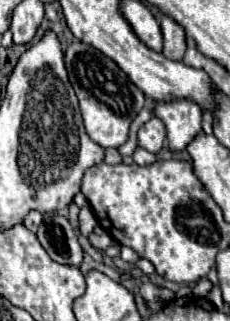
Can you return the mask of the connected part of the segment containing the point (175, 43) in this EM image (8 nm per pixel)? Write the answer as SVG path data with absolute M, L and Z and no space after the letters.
M162 16L162 34L164 34L164 56L170 60L182 60L186 52L186 34L180 24Z

